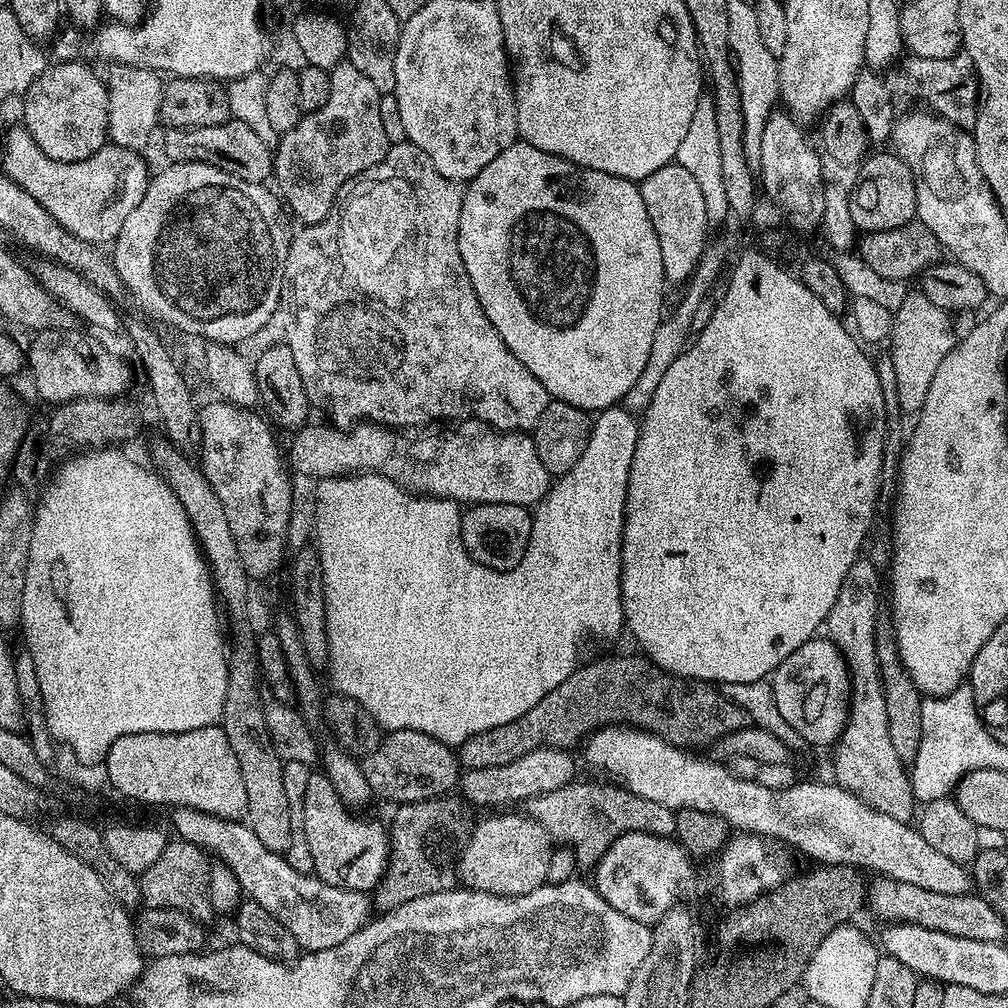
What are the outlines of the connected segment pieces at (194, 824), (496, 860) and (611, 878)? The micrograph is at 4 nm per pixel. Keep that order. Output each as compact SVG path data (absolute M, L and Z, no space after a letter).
M176 808L173 811L171 827L179 839L196 844L205 852L219 858L227 867L240 877L240 887L245 893L252 895L252 900L260 905L264 900L264 888L268 884L276 884L276 880L288 880L288 872L293 865L279 852L269 852L264 842L254 834L247 823L235 820L223 820L193 808Z
M512 810L501 811L501 816L488 816L471 829L458 856L458 876L463 887L499 896L521 896L549 883L552 836L532 816L520 810L508 811Z
M625 832L606 850L594 869L596 869L594 887L601 898L610 902L610 906L614 906L614 910L645 922L660 920L668 911L672 912L677 907L677 899L672 892L676 891L676 883L682 883L682 878L689 876L688 863L685 863L680 849L663 842L663 836L654 836L650 832Z

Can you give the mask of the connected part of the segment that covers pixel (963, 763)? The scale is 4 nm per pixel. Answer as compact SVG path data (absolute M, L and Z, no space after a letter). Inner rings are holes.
M964 690L956 695L947 692L944 696L921 699L920 717L920 746L923 752L920 752L920 767L910 772L912 790L917 801L936 800L959 784L967 772L993 767L992 755L998 745L997 737L986 727L977 703L970 701Z

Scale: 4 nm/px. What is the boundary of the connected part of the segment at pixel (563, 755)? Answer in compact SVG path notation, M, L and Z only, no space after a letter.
M539 748L538 750L530 750L530 754L522 754L522 758L514 758L514 762L506 762L504 766L486 766L485 768L469 768L467 771L463 773L459 777L458 780L458 788L459 791L464 791L463 797L467 800L467 803L469 805L473 804L504 804L500 806L508 806L512 802L516 802L519 800L519 802L525 802L527 800L532 799L534 796L546 794L547 791L554 791L558 790L560 787L565 787L568 784L571 784L573 781L577 779L578 774L576 774L576 764L574 761L572 761L572 755L573 753L571 751L562 749L562 748Z

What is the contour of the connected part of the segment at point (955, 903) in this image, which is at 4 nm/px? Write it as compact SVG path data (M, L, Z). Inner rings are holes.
M881 875L873 882L870 890L870 908L880 916L886 916L890 922L902 921L906 924L917 924L930 930L942 931L945 934L999 942L1006 939L1006 922L991 905L992 902L983 895L972 892L954 895L942 894L916 886L913 882L895 880L893 877Z

